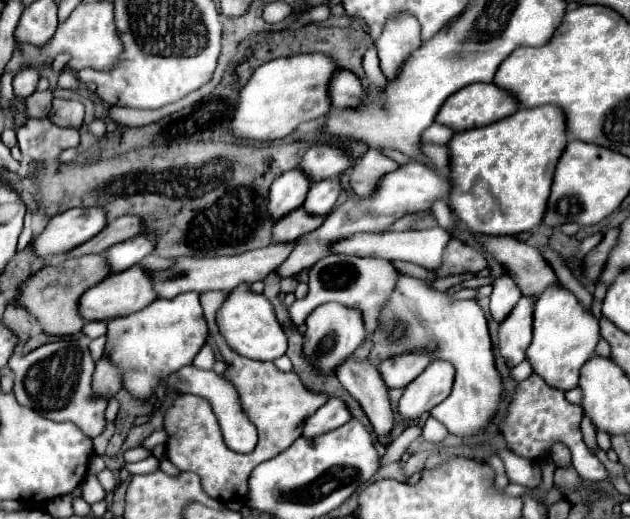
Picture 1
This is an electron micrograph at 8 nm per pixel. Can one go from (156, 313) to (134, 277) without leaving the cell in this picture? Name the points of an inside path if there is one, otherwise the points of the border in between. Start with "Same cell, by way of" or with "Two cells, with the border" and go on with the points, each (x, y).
Two cells, with the border (108, 321), (139, 312), (139, 310), (154, 304), (155, 300), (160, 299)

